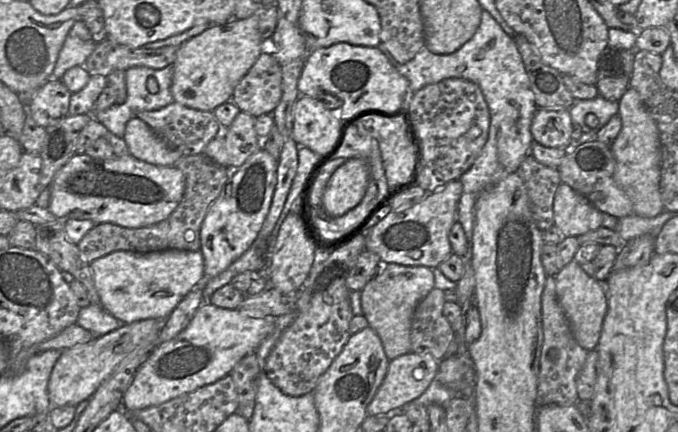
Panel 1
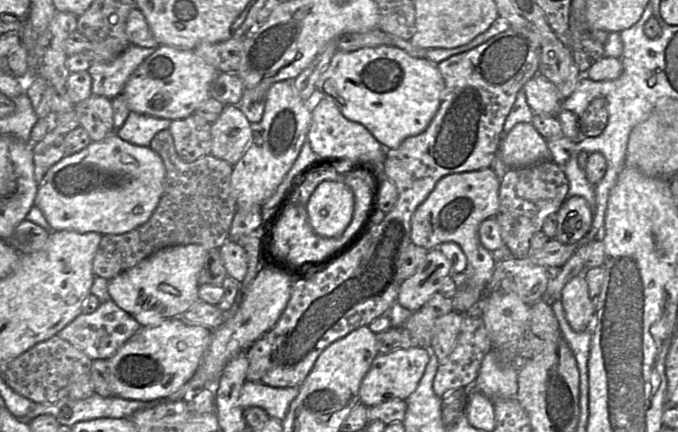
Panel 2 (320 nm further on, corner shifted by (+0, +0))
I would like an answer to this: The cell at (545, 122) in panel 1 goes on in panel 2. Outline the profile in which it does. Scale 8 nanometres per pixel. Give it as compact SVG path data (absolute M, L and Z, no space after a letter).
M535 74L523 86L526 100L534 114L557 116L562 97L556 86L540 74Z

